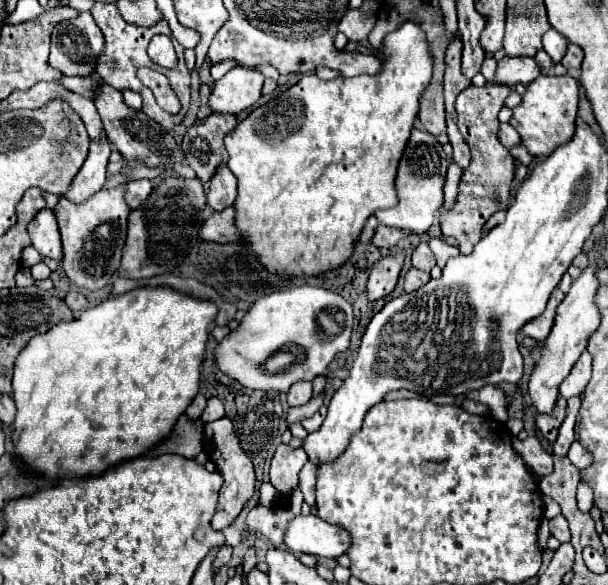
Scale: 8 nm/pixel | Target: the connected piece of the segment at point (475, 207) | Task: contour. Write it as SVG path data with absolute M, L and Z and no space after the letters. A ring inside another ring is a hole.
M486 84L482 88L468 86L460 96L457 96L455 109L457 113L458 130L464 134L466 144L470 146L472 160L468 170L464 170L460 180L460 192L456 206L450 212L440 212L440 228L442 238L454 236L458 240L458 250L462 254L470 254L474 244L482 238L486 220L506 208L508 196L510 196L510 182L514 178L514 160L508 154L508 150L498 142L498 112L504 106L504 100L508 96L508 86L498 84Z

